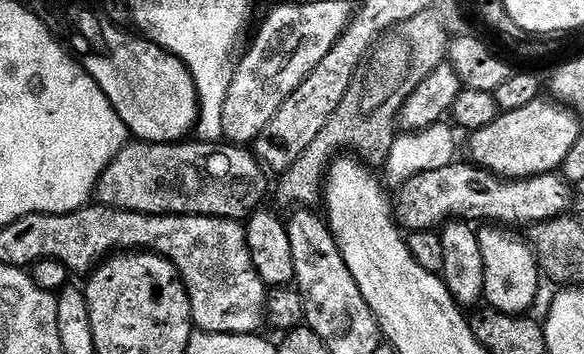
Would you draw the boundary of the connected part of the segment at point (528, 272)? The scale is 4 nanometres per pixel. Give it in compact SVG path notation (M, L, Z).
M485 226L477 232L479 250L482 251L485 268L483 300L497 312L506 312L512 316L528 313L529 307L537 300L537 291L541 288L543 273L537 262L537 254L524 239L512 236L505 226Z

